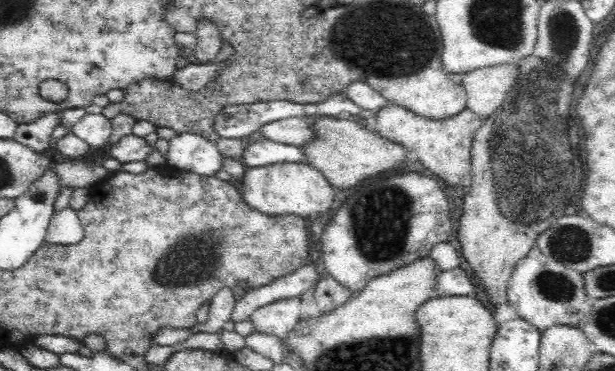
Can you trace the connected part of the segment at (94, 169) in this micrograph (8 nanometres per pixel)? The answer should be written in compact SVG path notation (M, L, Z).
M85 157L58 163L54 170L60 176L63 187L74 187L75 189L89 189L99 181L106 180L111 174L102 162L96 163Z

